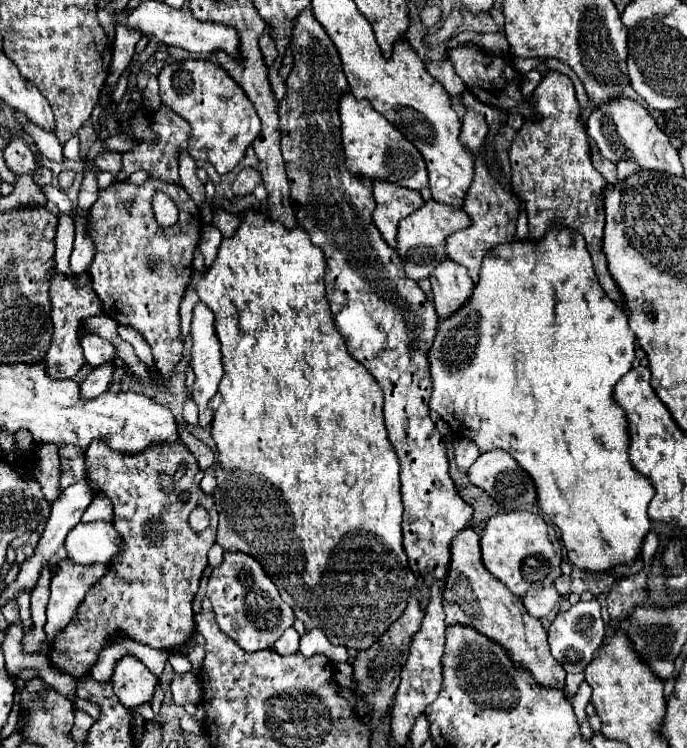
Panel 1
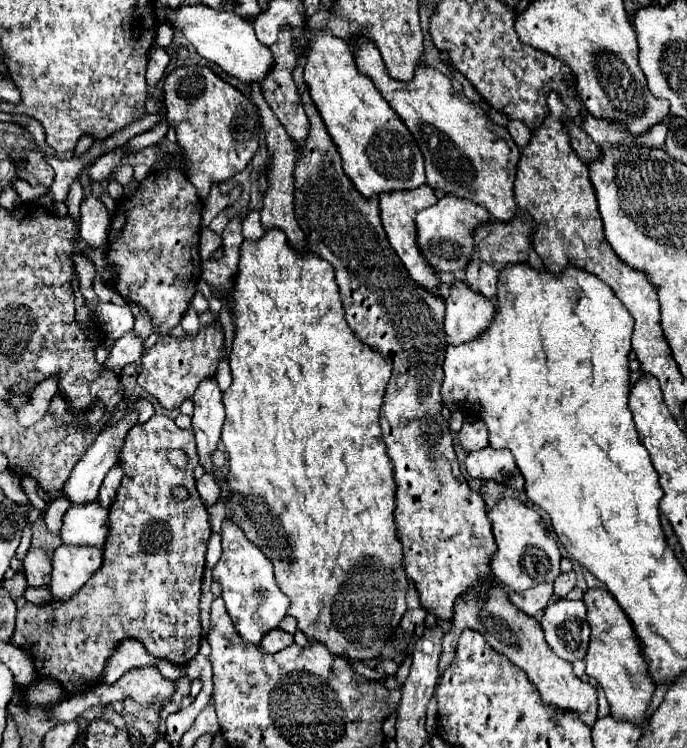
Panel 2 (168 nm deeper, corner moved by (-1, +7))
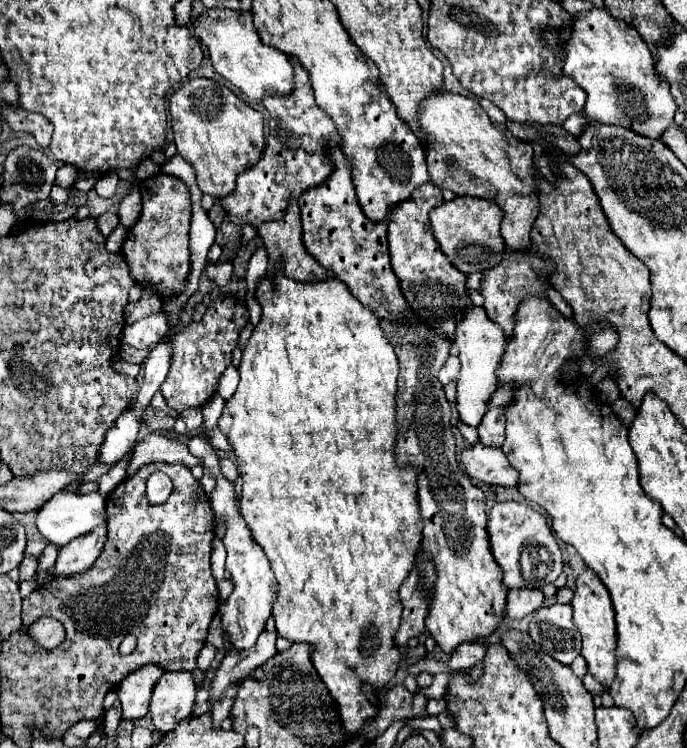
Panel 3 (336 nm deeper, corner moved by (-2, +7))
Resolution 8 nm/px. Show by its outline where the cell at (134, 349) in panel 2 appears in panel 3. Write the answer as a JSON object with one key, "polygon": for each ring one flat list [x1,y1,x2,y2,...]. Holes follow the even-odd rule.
{"polygon":[[152,314,148,318,142,318,134,324,124,326,122,332,122,344,136,348,136,350,150,350,156,344,162,342,162,338,168,334,168,322,164,318,164,314]]}

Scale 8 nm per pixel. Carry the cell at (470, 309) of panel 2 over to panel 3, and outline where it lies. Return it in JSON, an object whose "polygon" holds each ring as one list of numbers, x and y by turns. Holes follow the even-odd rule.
{"polygon":[[468,308,466,314,456,324,454,346,458,348,458,358,462,362,462,370,460,370,460,378,458,378,458,404,456,404,456,410,458,410,462,422,476,428,480,424,484,412,486,412,486,400,498,388,494,368,498,366,498,360,502,358,506,338,504,338,502,328,498,328,498,324,494,324,486,316,484,308]]}

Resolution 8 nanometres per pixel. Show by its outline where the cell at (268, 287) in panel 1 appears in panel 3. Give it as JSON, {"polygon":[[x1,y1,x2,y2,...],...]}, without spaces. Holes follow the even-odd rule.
{"polygon":[[276,270,274,276,264,276,258,280,254,296,262,306,262,318,242,350,242,362,238,366,240,384,234,396,226,402,222,418,218,420,218,428,226,434,232,446,232,454,236,456,238,472,244,480,242,498,240,498,242,516,248,528,252,530,256,542,264,548,266,556,270,558,274,576,280,584,278,600,274,602,272,610,272,616,276,620,276,630,280,636,292,642,306,642,314,648,312,652,314,668,318,670,330,694,334,696,342,716,342,724,346,724,346,732,358,732,358,728,362,728,362,724,376,712,374,704,362,694,360,682,370,682,374,684,374,688,380,690,394,676,398,668,400,654,394,642,402,616,398,590,408,572,414,568,416,562,414,556,418,552,418,542,422,534,422,520,416,504,416,476,414,472,410,472,410,468,394,464,394,432,396,432,394,396,396,396,398,358,394,348,386,342,378,318,368,308,362,308,362,304,350,294,346,284,338,278,298,282,290,280,288,276,284,276,284,272]]}

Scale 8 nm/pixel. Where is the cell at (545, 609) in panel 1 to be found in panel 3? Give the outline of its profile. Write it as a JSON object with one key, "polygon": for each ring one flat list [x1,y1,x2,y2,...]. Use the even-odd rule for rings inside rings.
{"polygon":[[530,588,518,592,518,590,510,590,508,592,508,600,506,600,506,614,512,620,520,620,530,612,536,612,544,602,544,594,538,588]]}

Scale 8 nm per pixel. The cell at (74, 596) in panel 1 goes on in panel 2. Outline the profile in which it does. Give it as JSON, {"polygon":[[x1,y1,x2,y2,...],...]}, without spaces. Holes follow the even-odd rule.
{"polygon":[[61,544,53,552,51,594,57,600,71,598,81,584,85,584,103,562,103,550,97,546,69,546]]}

